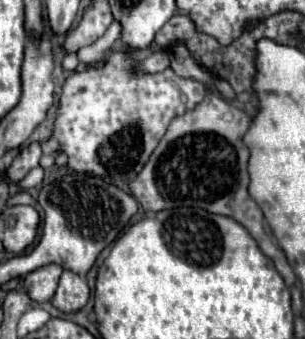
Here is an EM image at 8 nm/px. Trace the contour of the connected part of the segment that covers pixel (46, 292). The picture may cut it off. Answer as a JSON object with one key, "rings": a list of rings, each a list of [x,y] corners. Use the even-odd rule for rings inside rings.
{"rings":[[[45,265],[45,267],[29,273],[23,281],[29,297],[35,299],[37,303],[49,301],[55,295],[61,273],[63,273],[63,269],[59,265]]]}

